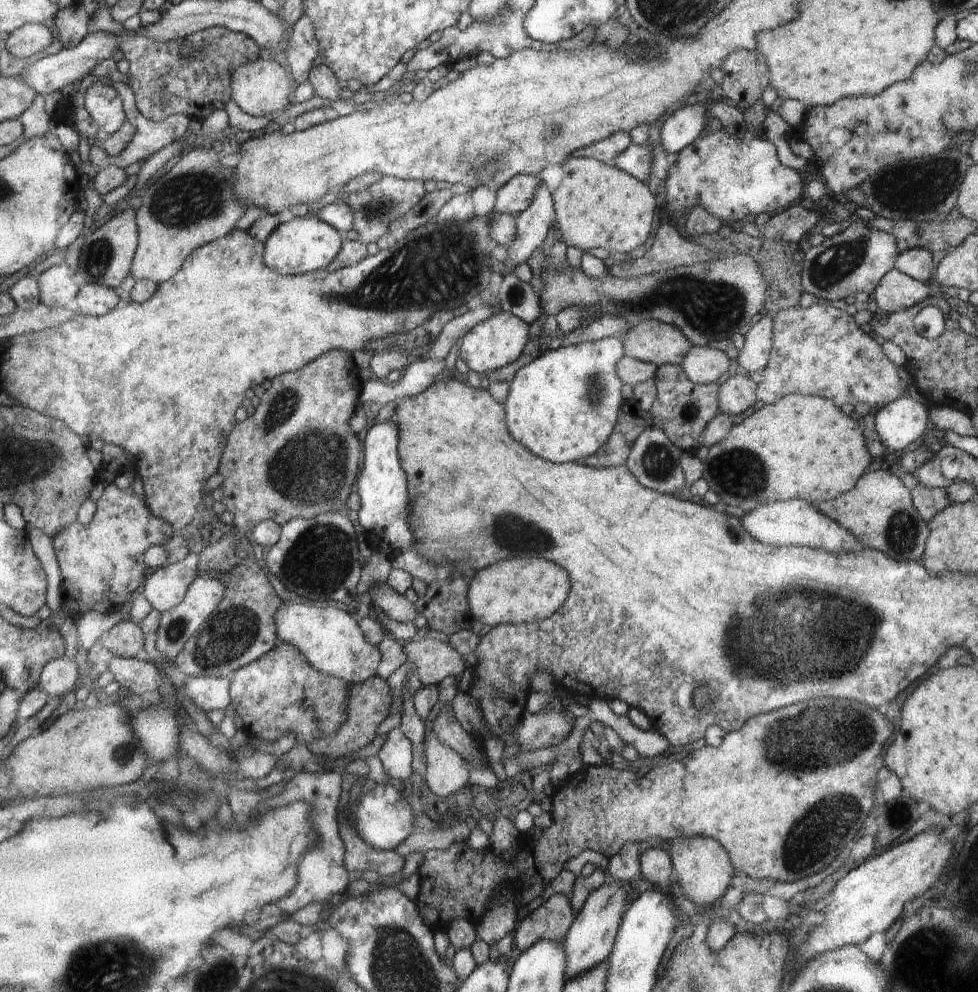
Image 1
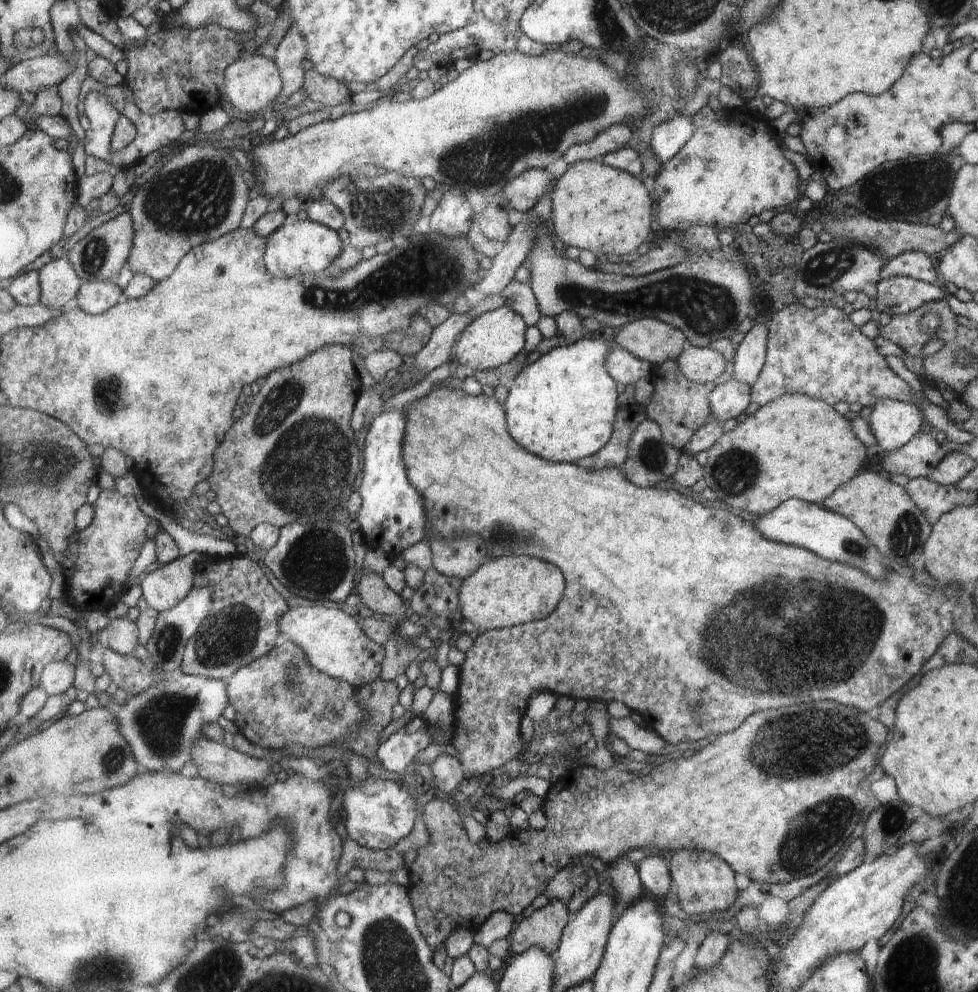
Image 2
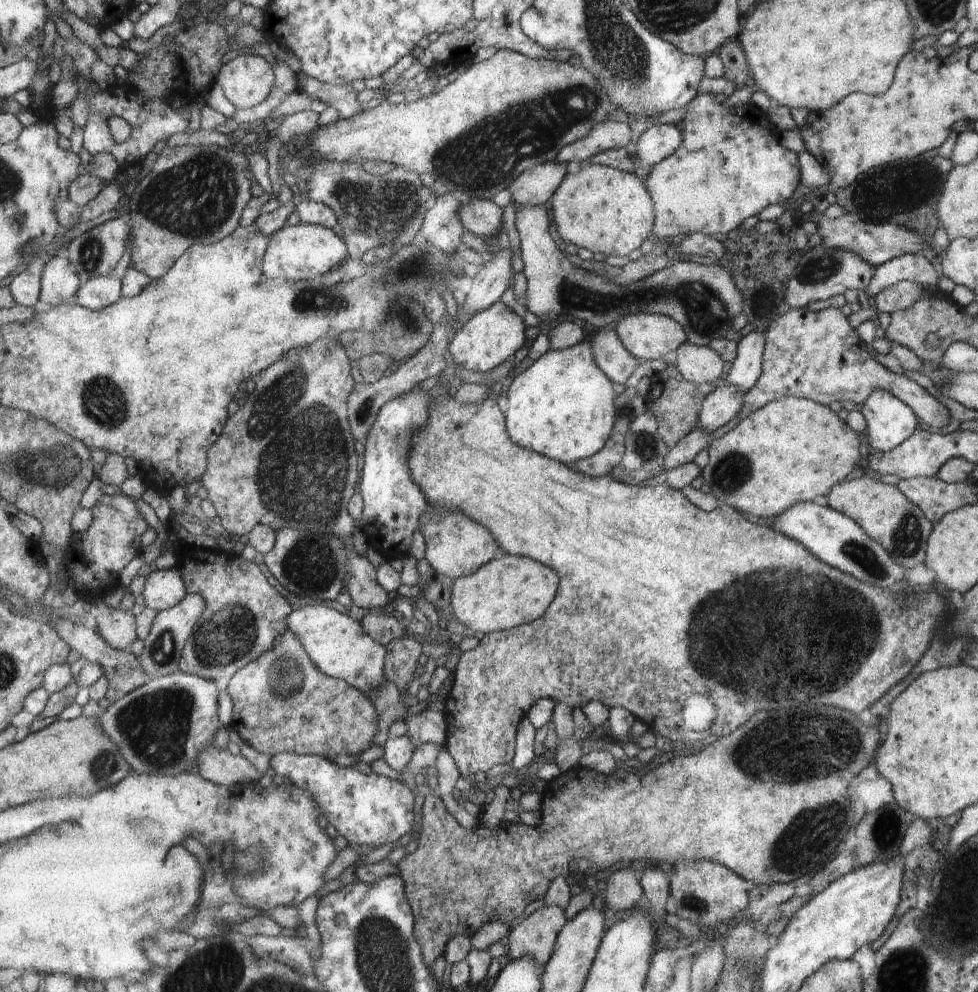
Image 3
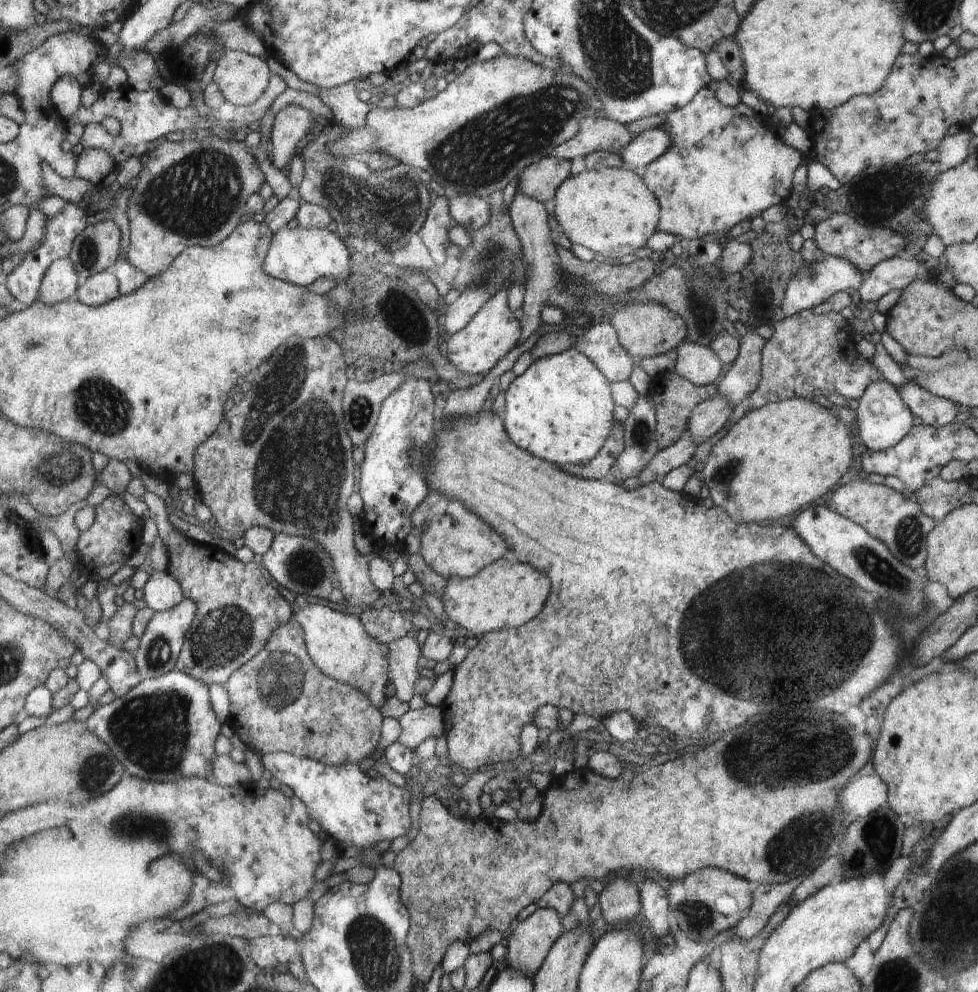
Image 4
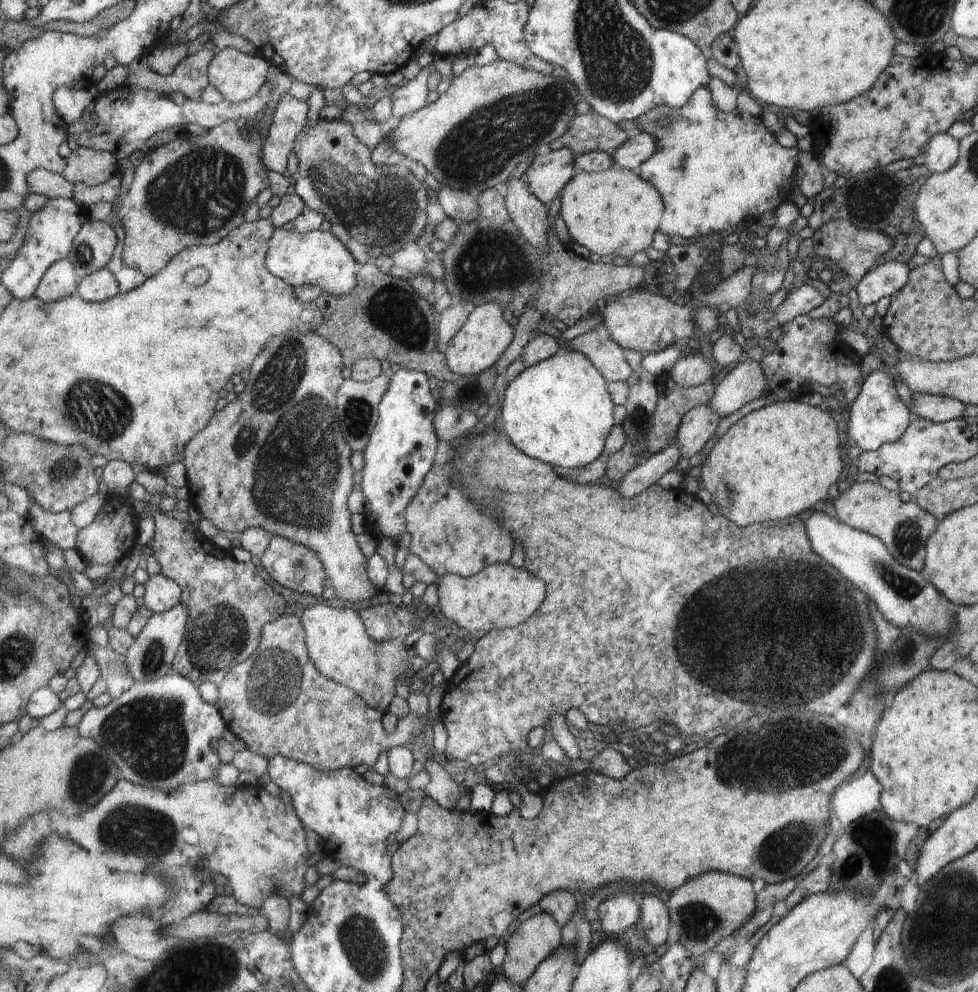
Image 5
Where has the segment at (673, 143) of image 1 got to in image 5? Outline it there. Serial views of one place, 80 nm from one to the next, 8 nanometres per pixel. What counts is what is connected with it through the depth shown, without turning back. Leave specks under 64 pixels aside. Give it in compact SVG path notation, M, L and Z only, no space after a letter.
M640 132L638 136L630 135L611 157L614 165L632 171L654 152L656 152L656 138L650 133Z

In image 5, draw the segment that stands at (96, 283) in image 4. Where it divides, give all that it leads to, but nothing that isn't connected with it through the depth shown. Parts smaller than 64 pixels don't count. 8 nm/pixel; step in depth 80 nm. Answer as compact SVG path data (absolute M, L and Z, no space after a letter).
M108 268L80 280L78 291L80 297L88 300L88 302L112 300L120 292L122 292L120 282L114 272L110 272Z

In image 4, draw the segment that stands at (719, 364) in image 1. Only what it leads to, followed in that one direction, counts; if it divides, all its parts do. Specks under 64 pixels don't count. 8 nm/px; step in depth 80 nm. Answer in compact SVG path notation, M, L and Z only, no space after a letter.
M688 341L675 352L676 373L691 383L709 385L720 380L723 362L709 346Z

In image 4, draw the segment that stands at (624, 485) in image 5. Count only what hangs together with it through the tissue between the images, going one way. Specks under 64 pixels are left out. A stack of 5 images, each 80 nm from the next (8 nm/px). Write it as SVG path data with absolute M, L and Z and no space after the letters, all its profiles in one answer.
M684 432L683 436L668 448L662 448L654 458L647 464L647 468L639 474L641 485L651 482L662 482L662 478L679 466L686 465L694 456L697 448L693 436Z

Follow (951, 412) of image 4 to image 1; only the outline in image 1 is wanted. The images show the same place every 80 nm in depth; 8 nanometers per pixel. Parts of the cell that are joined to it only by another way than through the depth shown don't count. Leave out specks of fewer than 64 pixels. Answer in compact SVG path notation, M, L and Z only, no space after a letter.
M814 303L810 305L808 308L801 307L799 304L793 306L789 309L782 309L776 313L776 316L773 319L773 345L769 354L769 361L766 365L766 368L760 373L757 377L757 398L760 404L774 404L775 401L778 401L786 396L789 393L798 393L801 395L812 395L817 397L824 397L828 400L831 400L837 407L842 406L842 404L850 404L856 405L858 402L866 402L866 404L870 404L873 409L879 409L881 407L885 407L886 405L890 405L893 400L896 400L900 396L904 396L906 391L903 390L901 386L900 380L898 380L898 372L896 366L893 362L890 362L884 354L882 354L882 348L880 348L880 344L876 340L874 340L874 336L870 336L870 332L862 332L858 326L856 326L856 322L854 322L853 316L848 316L844 310L836 310L834 305L828 306L828 304L817 304Z

